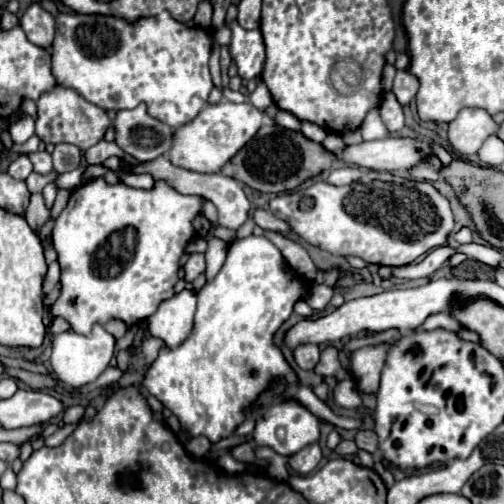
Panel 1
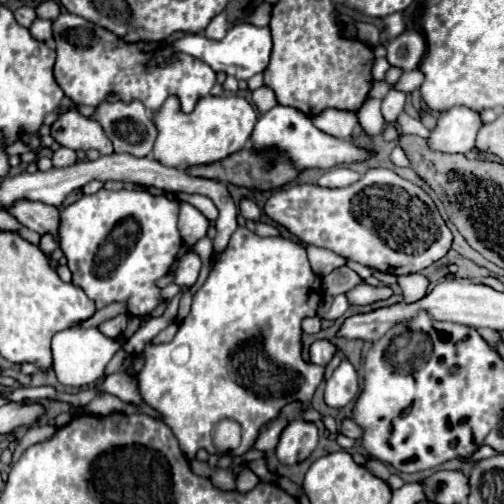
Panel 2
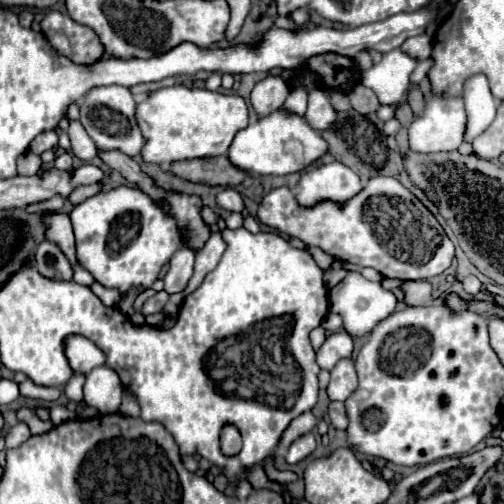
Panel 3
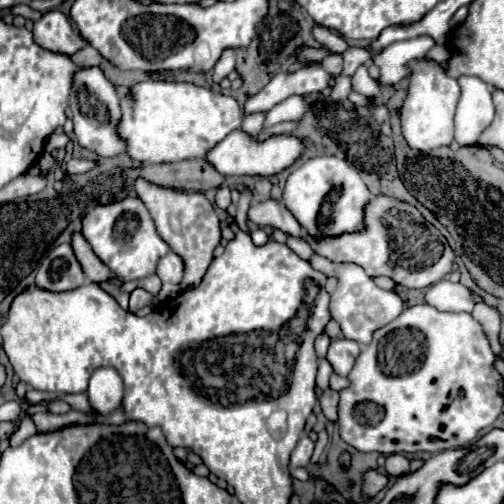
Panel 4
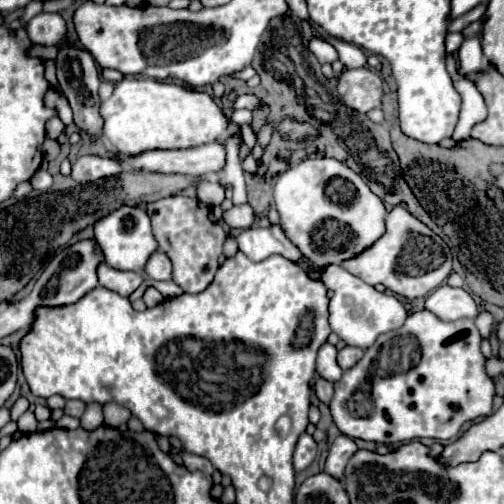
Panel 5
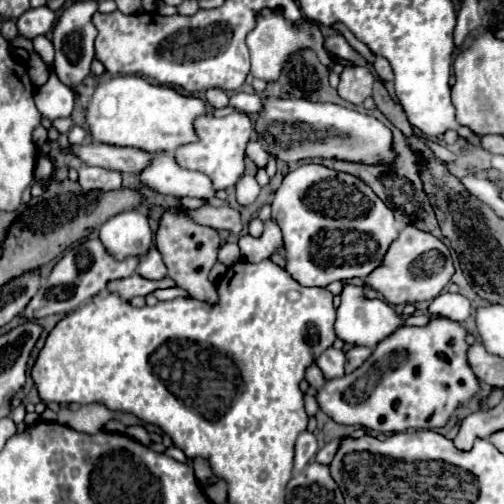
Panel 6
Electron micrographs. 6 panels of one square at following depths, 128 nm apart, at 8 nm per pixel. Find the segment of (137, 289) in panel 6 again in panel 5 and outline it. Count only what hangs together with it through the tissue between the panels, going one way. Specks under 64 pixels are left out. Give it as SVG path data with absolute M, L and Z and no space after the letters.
M100 264L98 280L100 280L100 286L112 292L118 292L120 296L130 296L144 282L144 274L142 272L122 272L106 264Z

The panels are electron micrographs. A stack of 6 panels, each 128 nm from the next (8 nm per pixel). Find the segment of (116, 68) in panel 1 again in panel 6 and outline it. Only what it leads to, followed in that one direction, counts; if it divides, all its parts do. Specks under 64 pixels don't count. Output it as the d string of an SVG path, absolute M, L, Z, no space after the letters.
M42 6L42 8L28 8L28 12L24 12L18 20L16 20L16 28L18 34L22 34L28 40L34 40L40 34L48 34L52 30L56 22L56 14Z

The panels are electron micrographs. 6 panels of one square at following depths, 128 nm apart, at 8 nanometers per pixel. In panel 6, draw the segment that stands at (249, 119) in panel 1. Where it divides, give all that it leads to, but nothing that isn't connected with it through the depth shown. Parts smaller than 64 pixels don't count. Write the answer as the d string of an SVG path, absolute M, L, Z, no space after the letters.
M116 76L96 86L86 108L86 124L96 142L138 148L150 154L172 154L178 146L196 140L192 122L200 114L204 114L204 102L200 98L182 96L168 86L152 86L138 76Z

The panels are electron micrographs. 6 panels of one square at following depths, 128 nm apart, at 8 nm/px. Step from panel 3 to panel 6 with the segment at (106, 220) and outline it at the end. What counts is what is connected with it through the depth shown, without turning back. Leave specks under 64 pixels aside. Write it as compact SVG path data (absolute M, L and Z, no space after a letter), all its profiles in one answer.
M136 210L120 212L100 228L100 240L118 260L142 256L152 246L150 222Z

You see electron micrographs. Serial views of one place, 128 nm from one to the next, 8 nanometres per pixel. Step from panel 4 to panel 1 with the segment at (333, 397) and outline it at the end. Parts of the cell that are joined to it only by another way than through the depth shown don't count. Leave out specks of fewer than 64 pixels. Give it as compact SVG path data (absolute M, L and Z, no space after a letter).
M358 430L356 436L354 436L354 442L358 448L374 454L376 452L376 446L378 446L378 440L376 440L376 434L372 430Z

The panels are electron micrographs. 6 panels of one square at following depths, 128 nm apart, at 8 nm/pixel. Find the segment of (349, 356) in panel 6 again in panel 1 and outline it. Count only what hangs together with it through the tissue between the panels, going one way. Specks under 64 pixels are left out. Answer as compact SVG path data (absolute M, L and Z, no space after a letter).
M300 344L294 350L294 356L296 356L296 362L300 368L312 370L316 366L316 362L320 360L320 348L316 344Z

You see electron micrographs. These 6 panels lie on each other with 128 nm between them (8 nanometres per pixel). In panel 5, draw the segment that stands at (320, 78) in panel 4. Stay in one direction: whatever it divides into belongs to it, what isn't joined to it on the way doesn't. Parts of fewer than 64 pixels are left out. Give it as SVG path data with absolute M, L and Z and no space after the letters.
M234 110L232 116L230 116L230 122L236 124L238 128L244 126L244 124L250 124L252 122L252 112L250 110Z

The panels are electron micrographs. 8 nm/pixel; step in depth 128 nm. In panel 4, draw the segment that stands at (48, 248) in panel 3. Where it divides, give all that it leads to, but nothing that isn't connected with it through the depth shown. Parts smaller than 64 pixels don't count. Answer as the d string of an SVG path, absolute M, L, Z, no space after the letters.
M60 244L52 248L38 266L36 288L48 292L68 292L80 288L86 282L86 276L72 252L72 244Z

